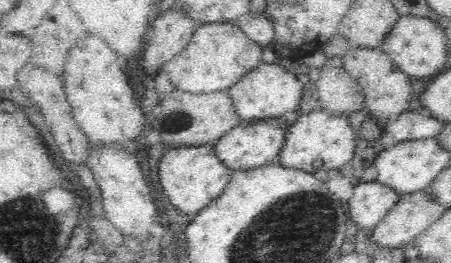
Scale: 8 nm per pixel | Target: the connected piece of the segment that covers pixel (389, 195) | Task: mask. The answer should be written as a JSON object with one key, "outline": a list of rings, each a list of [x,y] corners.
{"outline":[[[373,181],[357,185],[346,195],[349,216],[363,232],[372,231],[397,205],[402,193],[393,187]]]}

